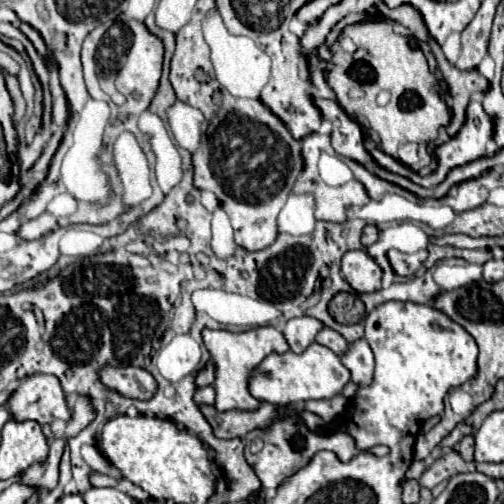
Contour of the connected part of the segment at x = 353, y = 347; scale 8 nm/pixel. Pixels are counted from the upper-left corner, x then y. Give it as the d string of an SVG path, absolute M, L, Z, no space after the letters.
M365 338L349 344L347 354L341 356L341 362L351 372L351 380L357 386L369 386L373 382L373 352Z

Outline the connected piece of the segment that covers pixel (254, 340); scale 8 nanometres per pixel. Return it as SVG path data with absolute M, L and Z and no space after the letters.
M261 326L247 332L227 332L227 330L203 330L203 342L211 354L211 360L215 364L215 382L213 388L217 392L215 408L219 412L227 410L245 410L245 408L257 408L261 404L257 398L249 396L249 372L269 356L269 352L287 352L289 344L285 336L273 328L273 326Z

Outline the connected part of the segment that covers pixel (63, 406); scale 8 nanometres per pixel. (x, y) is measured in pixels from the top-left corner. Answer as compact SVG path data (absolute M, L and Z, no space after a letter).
M33 374L19 382L7 400L7 410L11 420L17 422L35 420L39 424L47 424L55 418L71 418L63 388L59 380L49 374Z

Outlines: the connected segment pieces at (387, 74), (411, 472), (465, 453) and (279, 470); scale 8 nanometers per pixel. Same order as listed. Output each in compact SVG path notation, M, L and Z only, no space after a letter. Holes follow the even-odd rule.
M369 21L355 24L347 28L347 36L359 46L365 48L367 54L361 60L353 60L351 54L339 50L335 46L335 56L331 60L331 68L327 72L327 82L337 94L337 102L341 108L353 118L363 129L367 138L379 137L378 148L389 156L397 158L397 148L407 142L419 144L419 168L431 164L431 154L427 146L437 138L439 128L451 122L451 112L447 102L437 92L437 78L431 74L427 66L427 58L419 48L409 44L409 38L395 34L389 21ZM351 88L361 88L361 98L349 98ZM381 90L391 92L391 100L385 106L375 102Z
M413 460L407 472L405 473L401 485L403 485L403 481L405 480L409 480L409 479L418 480L422 476L425 469L426 469L426 464L424 461Z
M465 436L465 438L459 442L457 452L463 456L463 460L473 462L473 436Z
M289 404L287 408L293 412L287 414L283 420L277 420L275 426L271 426L269 430L253 430L245 436L245 460L255 470L265 490L277 488L277 484L281 484L281 480L285 480L289 472L297 472L297 468L305 468L305 464L309 464L309 460L319 450L331 450L337 454L339 460L353 460L353 456L357 454L357 446L353 444L353 438L345 436L345 432L333 432L327 436L313 434L295 414L295 406Z

